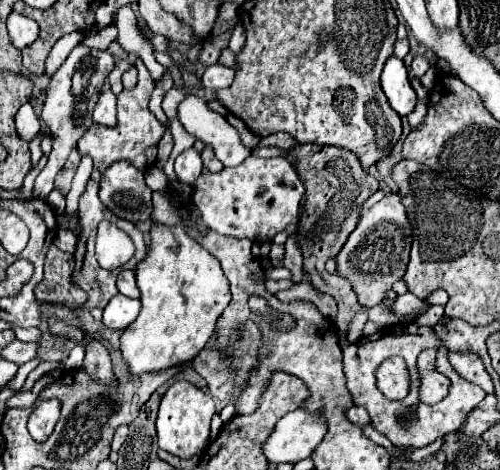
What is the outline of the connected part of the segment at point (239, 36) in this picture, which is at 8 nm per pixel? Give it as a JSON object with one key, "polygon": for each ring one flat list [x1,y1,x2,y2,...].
{"polygon":[[237,25,237,27,235,27,235,33,233,33,231,41,229,41,229,49,231,49,233,53,239,53,241,47,243,47,243,43,245,43,245,31,243,31,241,25]]}

